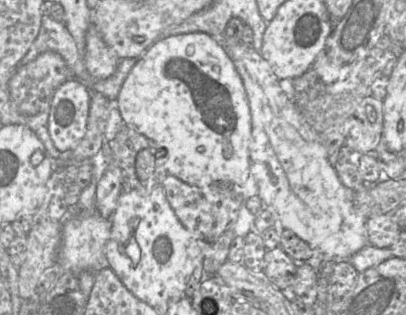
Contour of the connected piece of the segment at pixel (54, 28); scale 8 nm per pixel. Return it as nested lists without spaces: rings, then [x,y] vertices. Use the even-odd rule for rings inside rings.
[[[43,16],[39,33],[29,51],[21,59],[19,66],[25,65],[41,53],[54,51],[60,54],[72,71],[75,79],[85,83],[90,89],[93,77],[84,64],[77,44],[62,21],[56,21],[51,16]]]

